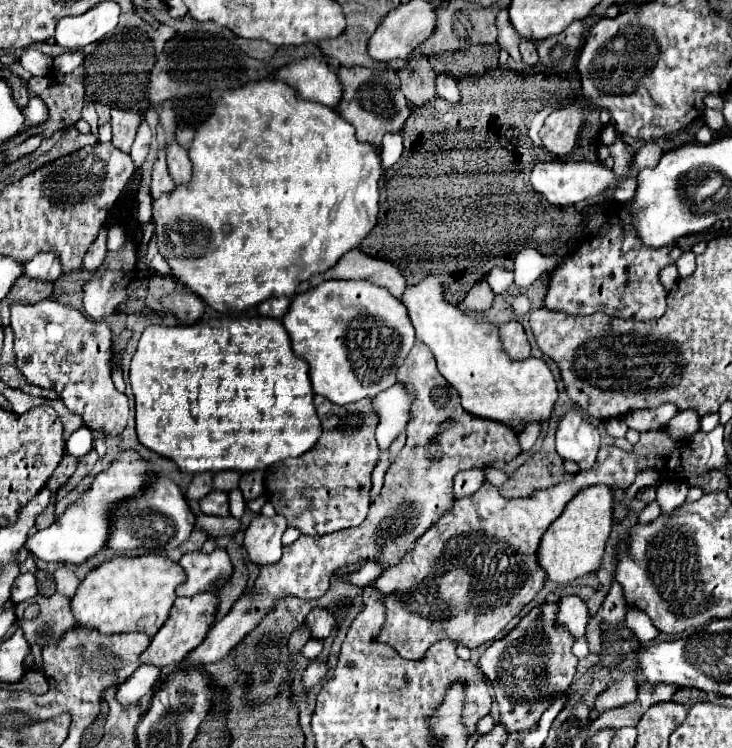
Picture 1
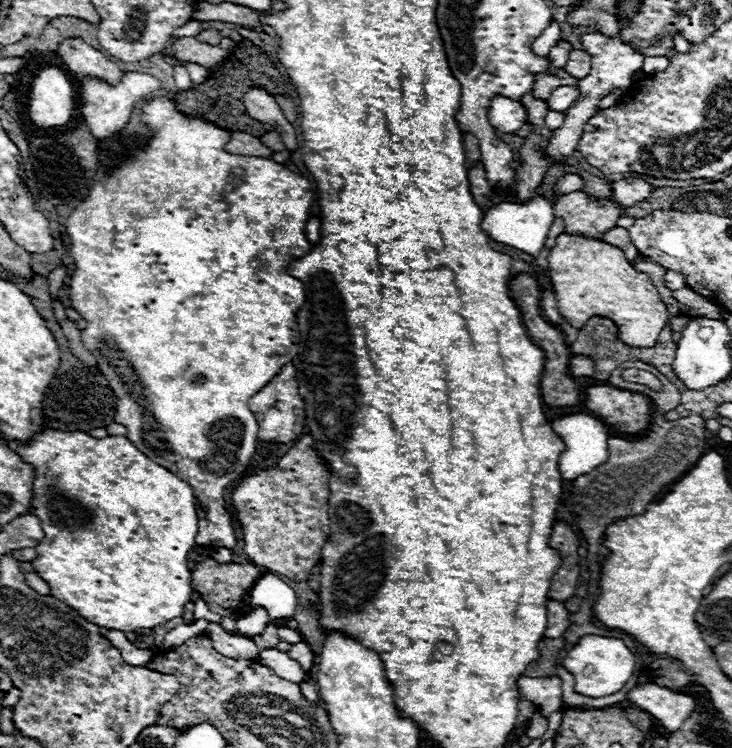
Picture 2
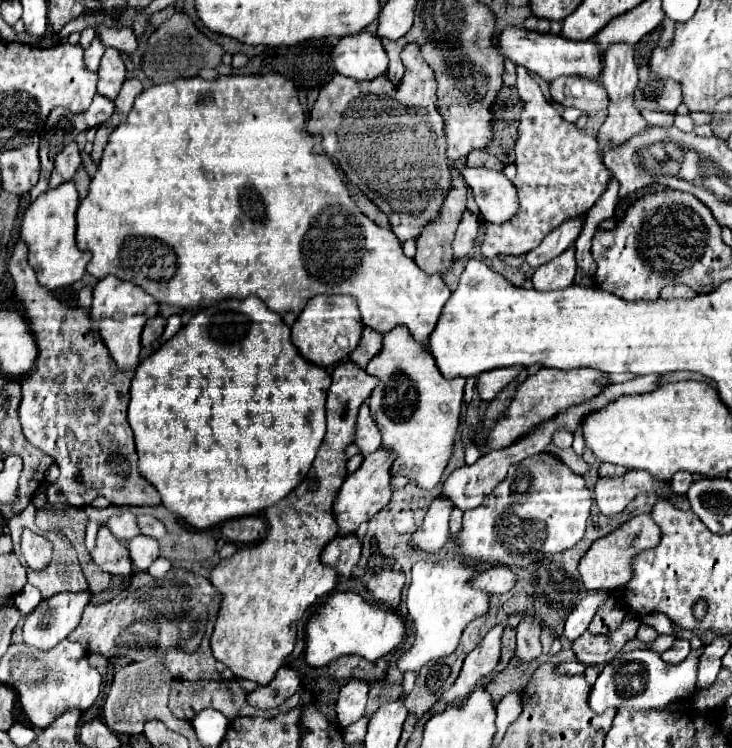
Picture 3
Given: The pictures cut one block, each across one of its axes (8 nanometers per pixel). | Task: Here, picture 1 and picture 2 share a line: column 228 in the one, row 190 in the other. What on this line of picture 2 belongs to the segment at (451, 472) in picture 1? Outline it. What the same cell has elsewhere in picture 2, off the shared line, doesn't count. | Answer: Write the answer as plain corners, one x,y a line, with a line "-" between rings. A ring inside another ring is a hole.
628,178
628,180
616,180
612,182
612,200
622,204
624,208
634,206
636,202
644,200
646,196
650,196
652,188
638,178

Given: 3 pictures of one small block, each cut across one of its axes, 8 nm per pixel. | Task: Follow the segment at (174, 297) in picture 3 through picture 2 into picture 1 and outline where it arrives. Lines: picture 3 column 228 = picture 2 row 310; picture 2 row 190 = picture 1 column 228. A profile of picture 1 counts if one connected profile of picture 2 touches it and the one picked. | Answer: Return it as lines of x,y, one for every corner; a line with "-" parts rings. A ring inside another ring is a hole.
264,78
224,92
222,98
216,102
212,114
198,126
188,156
192,162
192,180
186,184
176,184
170,194
162,194
158,200
154,200
152,222
156,226
154,232
158,236
158,252
168,262
170,276
218,312
240,312
272,296
292,296
300,282
310,280
310,276
314,274
326,272
340,260
340,256
358,248
378,222
378,180
382,176
382,168
376,148
372,144
358,142
354,126
342,120
334,110
298,98
296,88
290,88
282,80

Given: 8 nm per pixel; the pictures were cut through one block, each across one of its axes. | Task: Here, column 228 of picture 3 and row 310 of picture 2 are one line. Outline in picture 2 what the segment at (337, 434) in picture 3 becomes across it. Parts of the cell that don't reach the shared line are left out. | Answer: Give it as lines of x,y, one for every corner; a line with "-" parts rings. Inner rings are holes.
560,234
556,246
550,250
550,272
558,298
558,312
574,328
582,328
590,316
602,316
618,326
620,342
636,348
650,348
668,322
668,308
660,300
652,280
634,270
624,252
612,244

